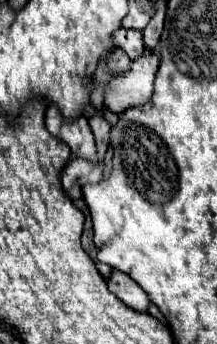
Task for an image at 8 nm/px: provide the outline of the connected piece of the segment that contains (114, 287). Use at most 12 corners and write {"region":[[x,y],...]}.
{"region":[[112,269],[110,293],[136,311],[148,311],[148,295],[126,273]]}

